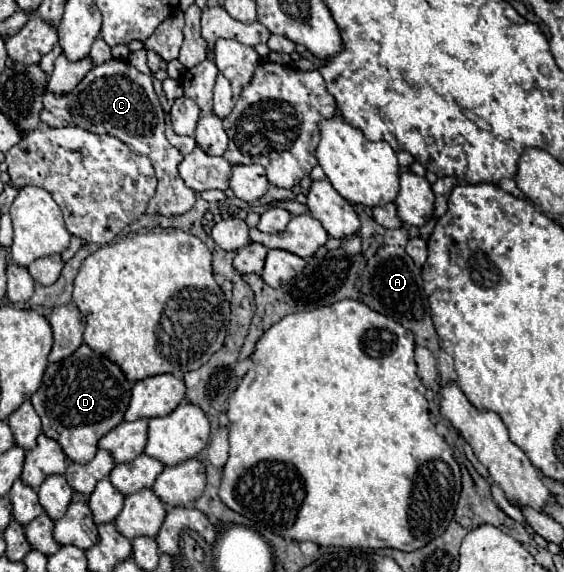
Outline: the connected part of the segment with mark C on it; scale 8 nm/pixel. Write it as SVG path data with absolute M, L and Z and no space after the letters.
M110 59L96 65L74 91L66 95L54 95L48 89L42 95L44 109L40 119L50 127L80 127L92 133L108 133L124 141L132 151L146 155L158 177L158 191L150 199L146 213L158 215L182 215L192 209L196 193L186 187L178 175L178 163L182 153L170 145L164 133L164 109L154 91L150 75L140 73L130 61Z

